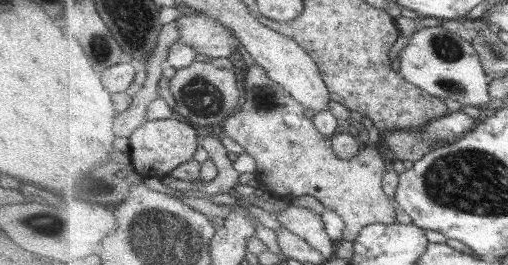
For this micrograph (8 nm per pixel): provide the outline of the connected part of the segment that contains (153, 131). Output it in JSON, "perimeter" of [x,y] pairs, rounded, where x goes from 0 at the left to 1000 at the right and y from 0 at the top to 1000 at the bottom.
{"perimeter":[[[337,449],[287,453],[258,509],[258,592],[268,645],[283,672],[319,675],[333,664],[354,623],[380,604],[388,577],[388,547],[396,543],[396,521],[380,472],[360,457]]]}

